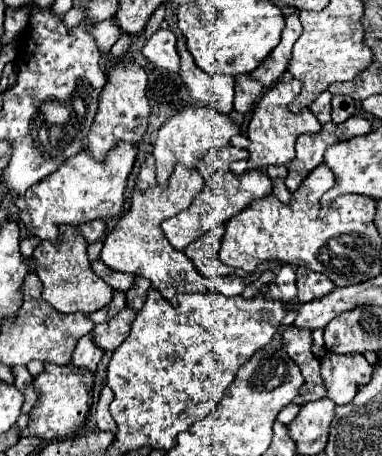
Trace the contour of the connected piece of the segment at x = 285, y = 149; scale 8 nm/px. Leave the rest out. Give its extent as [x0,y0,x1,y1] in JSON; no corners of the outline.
[248,83,320,169]

